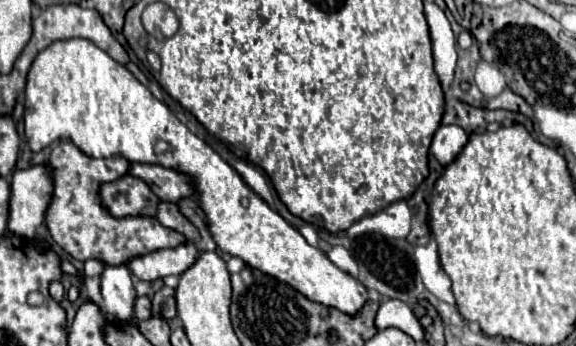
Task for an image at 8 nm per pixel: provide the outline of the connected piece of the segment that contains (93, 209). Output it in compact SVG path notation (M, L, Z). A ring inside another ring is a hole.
M71 141L53 147L47 167L51 169L53 195L45 213L45 221L51 237L71 257L87 261L91 257L107 265L125 265L135 257L153 253L165 247L177 247L185 237L173 229L165 229L157 219L151 217L123 217L115 219L99 205L99 185L115 181L129 171L129 161L123 157L93 159L81 153Z

